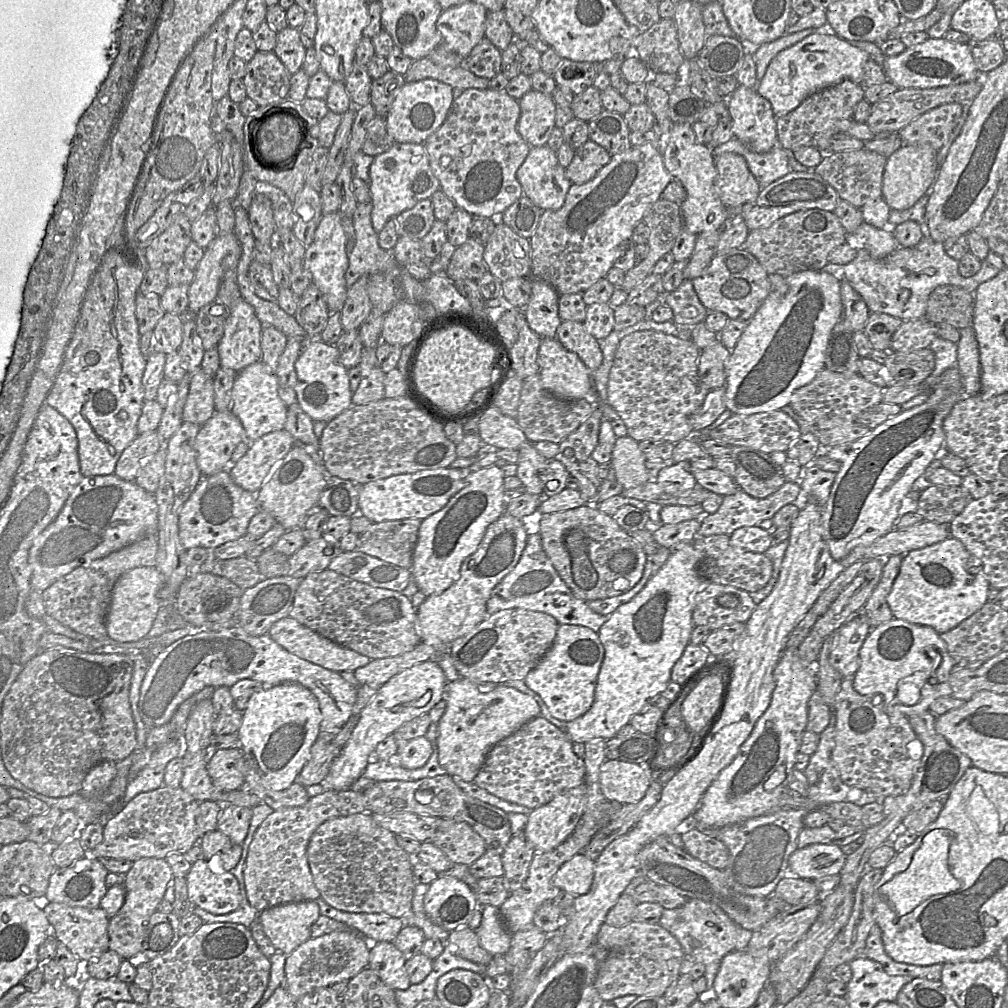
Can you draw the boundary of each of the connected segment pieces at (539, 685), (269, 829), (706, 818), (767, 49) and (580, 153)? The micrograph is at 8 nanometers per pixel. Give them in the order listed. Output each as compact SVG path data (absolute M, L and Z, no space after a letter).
M562 624L557 629L550 649L523 681L541 697L553 717L570 722L591 708L604 655L604 647L597 632L580 625Z
M343 789L325 790L317 796L310 797L304 805L277 809L270 813L257 828L246 859L244 880L250 904L260 912L284 903L319 899L320 892L314 883L307 857L310 838L325 821L361 812L368 812L368 800L364 794L361 791Z
M786 648L783 651L781 658L774 670L774 681L775 681L775 688L773 690L772 698L771 698L768 708L755 723L750 736L741 745L739 752L734 758L734 760L719 773L716 779L708 787L708 789L706 790L706 792L704 793L701 799L699 806L693 813L695 820L703 828L722 828L725 826L741 823L750 818L765 815L773 811L781 810L779 809L780 795L783 789L787 787L792 780L792 771L795 768L796 755L799 751L799 746L801 744L802 735L804 731L806 730L806 725L808 722L808 702L812 694L817 690L816 666L814 664L809 664L809 663L804 662L798 655L798 648Z
M827 22L824 26L820 28L808 28L800 32L795 32L793 34L785 34L781 38L773 42L755 47L753 49L753 57L755 59L756 77L758 82L762 80L771 60L779 52L793 46L807 36L815 33L830 35L836 34L833 28Z
M588 139L574 151L574 157L565 169L565 175L572 184L587 183L611 159L611 154L596 142Z

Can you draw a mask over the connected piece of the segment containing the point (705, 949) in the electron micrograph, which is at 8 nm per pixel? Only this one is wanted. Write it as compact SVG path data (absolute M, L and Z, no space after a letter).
M688 899L681 907L664 909L658 924L678 940L685 954L704 964L706 991L697 997L703 1003L713 991L714 979L723 957L733 951L746 950L753 934L736 924L718 905L701 899Z

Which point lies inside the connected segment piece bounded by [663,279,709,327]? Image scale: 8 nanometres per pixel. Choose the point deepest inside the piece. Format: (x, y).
(688, 310)

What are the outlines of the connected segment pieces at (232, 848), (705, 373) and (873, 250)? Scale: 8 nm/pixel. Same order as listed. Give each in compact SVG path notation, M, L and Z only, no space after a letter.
M218 829L201 835L199 844L207 860L216 860L226 870L233 870L240 860L241 844L234 843Z
M720 340L700 351L699 377L710 391L725 387L730 353Z
M862 222L852 234L847 234L846 243L856 248L864 248L876 259L883 259L898 248L893 232L876 228Z

